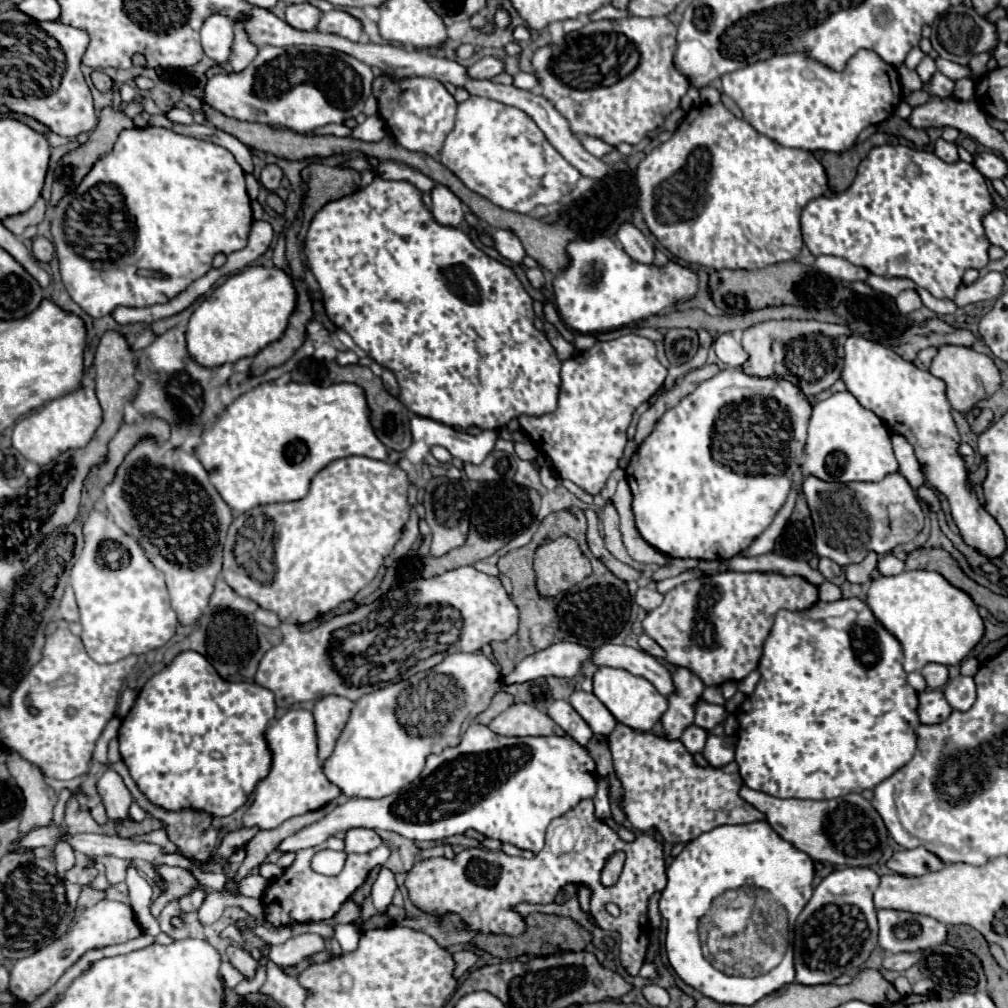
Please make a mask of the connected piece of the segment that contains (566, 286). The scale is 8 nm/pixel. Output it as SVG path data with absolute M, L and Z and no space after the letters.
M609 236L571 240L567 244L567 258L569 266L553 278L555 304L563 322L583 334L599 334L635 324L669 306L685 304L699 292L699 276L689 266L681 266L675 260L665 266L633 262Z

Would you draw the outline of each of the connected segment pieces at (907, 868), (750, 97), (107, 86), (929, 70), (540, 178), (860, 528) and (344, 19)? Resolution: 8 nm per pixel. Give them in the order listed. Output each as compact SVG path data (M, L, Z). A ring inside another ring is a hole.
M913 848L913 850L895 852L887 860L887 868L903 876L923 876L927 872L935 872L943 868L943 862L925 848Z
M859 50L841 72L829 70L821 66L821 62L809 58L805 52L797 54L775 54L773 58L761 60L751 64L749 68L735 70L731 74L721 76L723 92L735 100L741 108L743 118L763 136L779 142L787 148L799 150L829 150L829 152L843 152L853 146L857 136L873 124L879 124L891 116L891 112L899 104L899 76L887 62L883 62L873 50Z
M93 72L93 74L91 74L91 80L93 80L95 88L101 90L101 92L109 92L109 90L113 88L113 80L111 80L111 76L107 76L105 72Z
M925 56L925 58L919 62L919 66L917 66L917 74L919 74L919 78L921 78L923 84L927 84L927 82L931 80L931 76L933 76L935 70L937 70L937 68L935 68L935 62L933 62L933 58L929 58L929 56Z
M469 96L465 102L457 106L455 128L447 134L439 160L445 168L449 168L469 190L481 194L483 198L491 200L493 204L519 212L519 214L533 214L539 204L555 204L567 192L571 192L581 178L579 172L567 164L567 160L549 144L545 134L539 130L535 122L531 122L529 114L517 110L515 106L505 106L501 102Z
M887 474L881 482L823 482L807 476L803 482L813 526L815 548L821 558L829 558L841 568L861 562L867 552L887 554L895 546L911 542L923 528L919 500L901 474Z
M331 10L331 12L323 14L319 18L317 32L337 34L337 36L349 38L353 42L357 42L361 38L361 34L363 34L361 32L361 22L355 20L353 16L349 16L347 12L343 12L343 10Z

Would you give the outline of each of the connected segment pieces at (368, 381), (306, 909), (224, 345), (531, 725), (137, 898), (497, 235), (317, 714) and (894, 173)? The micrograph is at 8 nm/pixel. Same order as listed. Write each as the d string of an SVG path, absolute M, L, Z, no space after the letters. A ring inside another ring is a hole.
M303 358L303 368L295 366L291 370L291 380L293 382L313 384L313 380L315 380L317 384L323 384L323 378L329 384L351 382L351 384L361 386L365 390L365 398L367 398L367 406L369 406L369 420L371 420L371 426L373 426L377 438L387 448L397 450L397 452L403 452L403 450L407 450L411 446L411 430L409 430L409 412L407 412L407 408L383 388L381 378L377 378L369 368L363 368L359 364L355 364L355 366L339 366L335 360L333 362L325 362L325 360L315 360L315 358Z
M331 836L321 846L299 850L295 862L289 868L285 868L283 876L269 882L267 892L265 892L261 902L265 904L263 908L265 908L267 920L271 920L275 926L295 924L295 922L317 922L317 920L323 920L323 918L331 918L339 910L339 906L365 882L371 868L375 868L379 864L385 864L387 858L389 858L389 848L387 846L379 846L375 850L367 852L367 854L347 854L345 868L343 868L343 872L339 876L321 876L321 874L311 870L309 862L311 862L315 852L325 850L325 848L341 850L341 852L345 850L343 840Z
M249 266L229 276L193 312L187 326L187 350L201 366L209 368L255 356L281 338L289 324L289 314L293 314L293 302L297 302L297 292L285 270L275 266Z
M513 704L499 714L489 728L501 736L565 736L565 732L535 706Z
M127 872L127 886L129 886L129 896L131 896L131 908L143 928L145 934L155 936L155 940L159 944L169 944L173 942L167 934L163 934L159 930L157 920L151 916L149 912L149 904L151 904L151 896L153 896L153 888L143 882L143 878L137 872Z
M493 230L491 236L493 236L493 242L495 242L495 250L503 258L507 258L511 262L517 262L517 264L523 260L525 250L523 250L519 238L513 232L509 232L509 230Z
M323 696L315 702L313 718L317 726L319 740L319 760L327 760L335 748L335 742L345 728L345 722L351 714L353 702L341 696Z
M877 146L857 168L855 182L839 194L829 198L821 196L811 200L801 214L803 240L813 256L831 254L863 266L871 274L885 278L909 278L917 286L929 290L935 298L953 300L955 290L967 268L981 270L987 266L987 248L991 242L985 238L981 218L993 208L985 178L973 164L955 162L947 164L933 152L915 150L909 146Z

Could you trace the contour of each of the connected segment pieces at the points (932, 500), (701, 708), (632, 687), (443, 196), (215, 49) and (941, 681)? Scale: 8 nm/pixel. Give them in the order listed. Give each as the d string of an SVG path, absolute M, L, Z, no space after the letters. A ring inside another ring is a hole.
M921 486L921 488L917 490L917 496L919 496L921 500L925 500L925 502L927 502L929 506L931 506L931 510L935 510L935 512L937 512L937 510L941 508L941 504L939 504L939 500L935 498L935 494L933 494L933 492L929 490L929 488L923 488L923 486Z
M699 702L695 708L695 724L707 732L711 732L717 724L725 722L729 714L725 714L725 710L721 706L715 704L707 704L707 702Z
M607 666L597 668L593 676L593 694L607 706L607 710L615 716L617 722L639 732L649 732L667 710L667 698L659 694L657 688L647 678L629 674L627 670L619 668L607 668Z
M435 186L431 192L433 198L433 206L431 206L431 214L435 216L435 220L441 226L453 226L459 228L463 224L463 204L461 200L445 186Z
M221 14L211 16L201 28L201 44L215 64L227 64L233 48L233 22Z
M927 664L927 666L923 666L921 676L925 678L929 688L943 688L947 684L947 666L943 666L943 664Z

